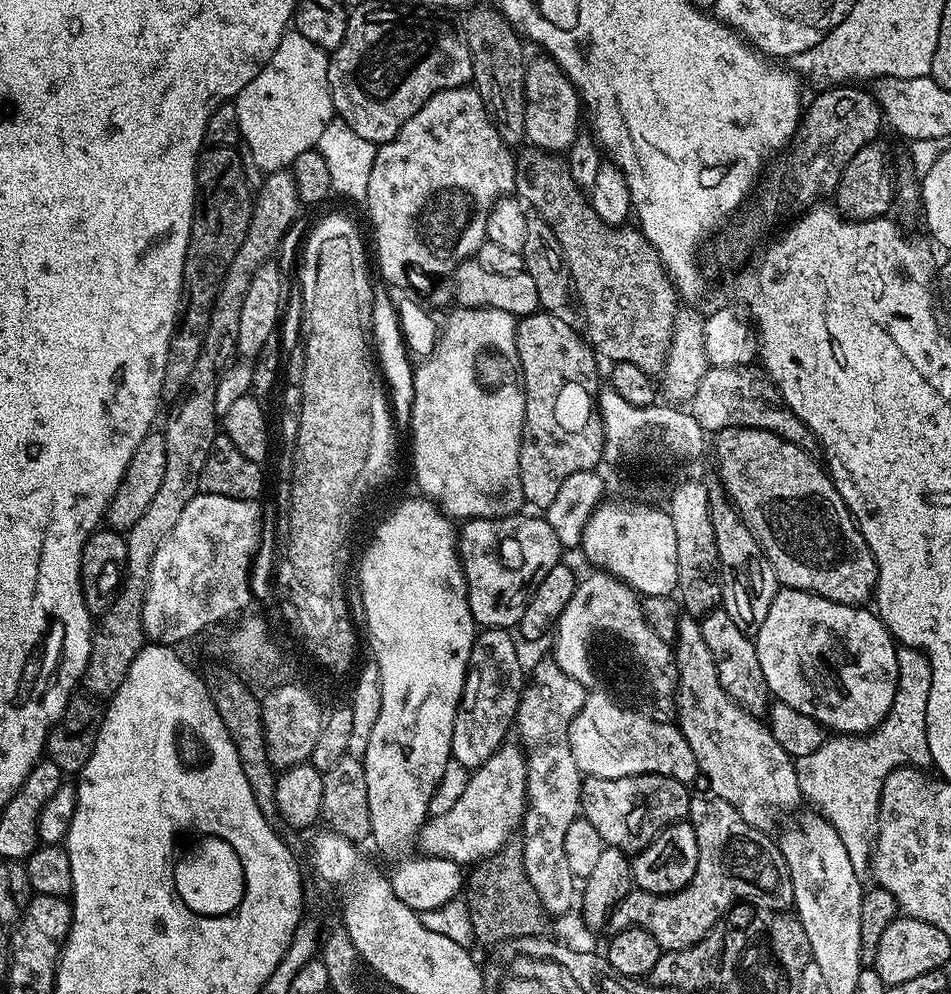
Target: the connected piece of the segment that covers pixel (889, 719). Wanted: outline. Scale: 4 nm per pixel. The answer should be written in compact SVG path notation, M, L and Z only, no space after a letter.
M897 647L896 657L898 658L898 682L896 683L896 693L894 694L894 702L890 706L890 710L886 714L884 721L880 723L871 732L863 734L832 734L822 742L822 746L818 746L818 750L814 750L811 754L795 757L796 773L798 774L798 786L800 787L801 797L809 800L811 807L819 812L824 819L830 822L830 826L834 826L834 830L838 830L838 838L842 840L842 846L846 846L846 854L850 856L850 866L854 868L856 873L864 874L869 871L870 861L872 859L872 845L876 843L876 823L878 822L878 814L880 813L880 795L882 794L882 786L886 782L886 778L896 768L905 766L924 766L929 763L928 743L926 742L926 702L930 699L930 678L932 671L928 665L928 658L918 648Z

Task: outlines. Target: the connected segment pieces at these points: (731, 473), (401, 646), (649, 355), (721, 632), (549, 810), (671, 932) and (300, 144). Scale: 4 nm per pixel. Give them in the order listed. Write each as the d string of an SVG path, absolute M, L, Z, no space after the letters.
M722 428L719 432L715 433L714 440L716 440L716 468L720 471L721 482L719 481L719 483L722 485L723 491L726 493L732 507L735 508L738 515L744 520L744 525L760 541L760 551L764 553L764 557L770 562L777 581L783 587L797 588L803 592L812 592L816 596L833 600L839 604L851 604L853 606L867 605L873 599L876 590L876 579L880 576L880 571L878 570L876 559L870 550L870 546L864 540L864 536L859 528L857 528L856 521L852 519L850 510L842 502L842 498L834 486L832 477L822 467L821 461L817 457L816 461L807 452L809 450L807 447L799 444L791 444L789 440L784 440L772 432L758 430L757 428Z
M419 499L402 501L377 526L360 564L360 604L368 627L371 659L378 666L382 686L382 710L378 710L378 722L374 722L362 759L370 802L370 840L388 856L402 855L404 840L415 841L429 817L428 803L442 770L446 770L446 762L452 759L454 718L478 631L468 601L464 567L460 565L457 529L431 500Z
M533 146L525 147L524 150L521 156L519 153L515 157L514 192L535 215L545 220L558 238L560 249L564 251L564 262L571 283L574 285L575 297L577 294L582 302L584 324L588 327L588 343L593 349L599 350L602 356L604 351L608 362L634 362L634 366L646 370L648 376L659 377L664 371L664 363L672 345L672 331L678 311L678 293L660 260L658 250L650 246L639 227L609 226L602 222L592 209L589 197L572 177L572 169L559 155L541 151Z
M723 606L708 612L700 620L700 633L710 649L710 658L714 658L714 670L718 670L718 682L722 682L722 690L726 690L726 694L730 694L730 698L734 698L734 702L742 705L751 716L763 717L768 711L770 693L762 674L762 665L758 663L755 639L738 630L734 618L726 614Z
M545 658L533 666L532 672L530 668L514 721L515 735L520 735L518 743L524 750L528 791L528 807L524 810L522 825L524 870L545 913L552 915L553 912L556 916L562 915L571 904L573 907L578 892L577 881L570 874L566 850L562 850L562 846L570 822L581 815L582 774L578 762L574 762L574 754L570 754L570 722L582 708L582 702L586 702L588 693L585 684L574 682L574 678L561 670L555 660Z
M711 794L692 796L692 805L688 807L687 819L694 830L694 838L698 842L698 866L694 870L694 878L682 890L670 892L667 896L660 896L656 892L642 892L633 890L622 898L612 911L610 924L613 929L641 928L646 930L658 942L661 950L669 952L679 948L688 948L697 944L713 926L720 923L733 911L739 900L749 900L749 905L769 910L788 910L792 903L792 879L780 853L779 843L771 840L767 831L750 826L730 802Z
M289 30L284 33L282 42L278 42L278 50L270 54L266 66L262 66L262 70L236 96L234 103L238 110L240 139L244 146L250 148L261 172L267 174L287 169L298 154L306 154L317 147L322 130L334 117L328 81L329 59L329 53L314 46L310 38L302 38L302 34Z

